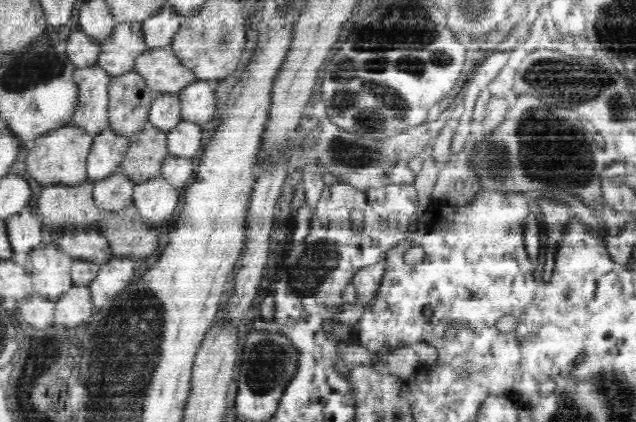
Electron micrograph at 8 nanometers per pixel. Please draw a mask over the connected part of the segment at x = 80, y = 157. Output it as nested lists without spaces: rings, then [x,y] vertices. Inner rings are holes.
[[[72,124],[51,130],[34,142],[34,148],[28,150],[25,159],[27,176],[32,177],[42,186],[76,186],[88,180],[87,156],[94,136]]]

